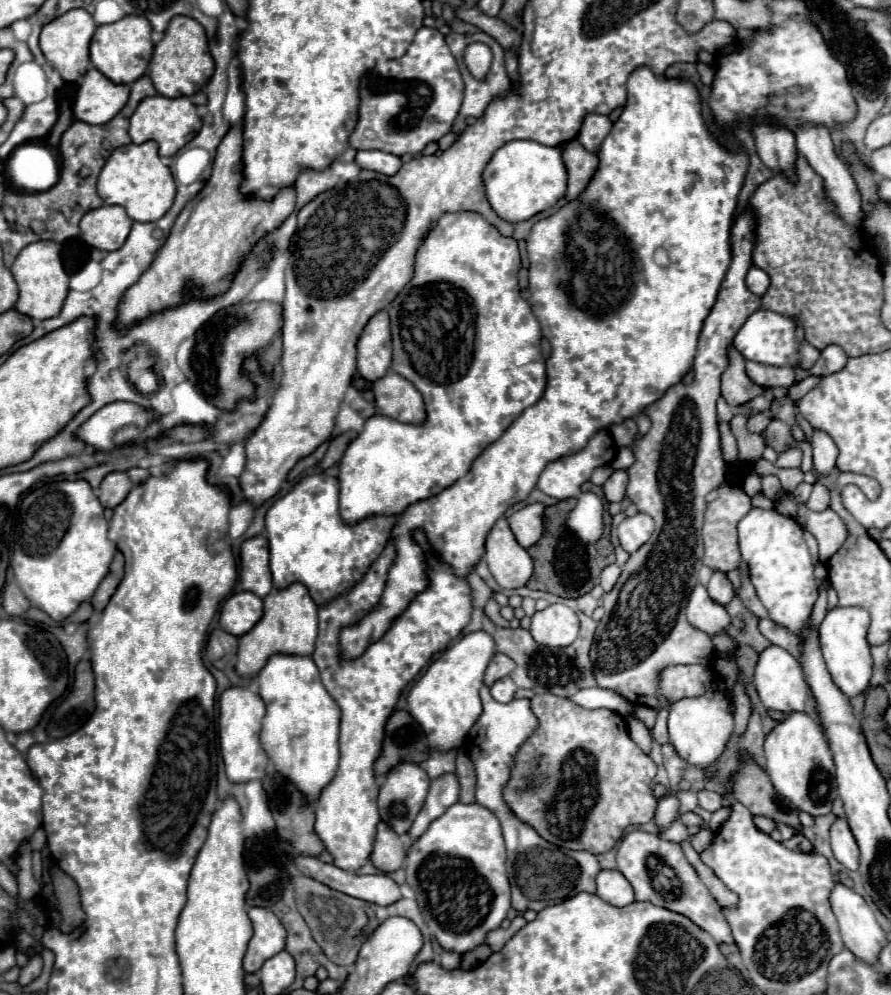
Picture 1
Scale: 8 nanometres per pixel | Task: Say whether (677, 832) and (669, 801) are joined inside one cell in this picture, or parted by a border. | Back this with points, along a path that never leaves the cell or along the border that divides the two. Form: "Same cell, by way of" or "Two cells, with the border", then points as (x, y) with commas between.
Two cells, with the border (658, 832), (666, 831), (679, 818)

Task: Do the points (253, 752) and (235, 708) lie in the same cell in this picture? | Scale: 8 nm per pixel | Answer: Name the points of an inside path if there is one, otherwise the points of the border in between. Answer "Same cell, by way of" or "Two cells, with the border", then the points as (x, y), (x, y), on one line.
Same cell, by way of (239, 730)

